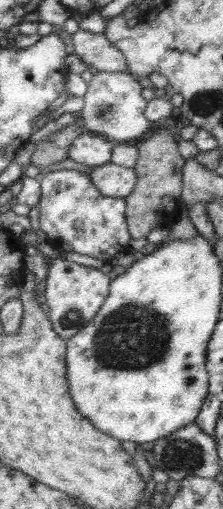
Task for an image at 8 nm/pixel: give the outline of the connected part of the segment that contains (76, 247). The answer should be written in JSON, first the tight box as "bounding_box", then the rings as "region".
{"bounding_box":[38,169,131,262],"region":[[[73,169],[50,171],[40,179],[38,203],[41,229],[55,250],[75,252],[110,262],[131,241],[127,226],[125,198],[103,195],[89,174]]]}

